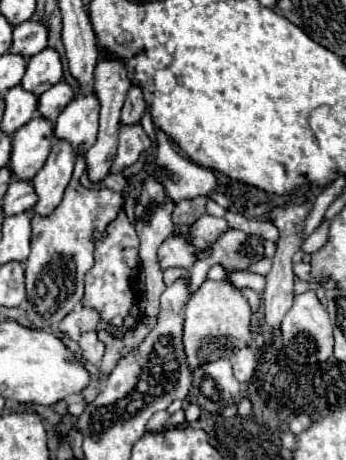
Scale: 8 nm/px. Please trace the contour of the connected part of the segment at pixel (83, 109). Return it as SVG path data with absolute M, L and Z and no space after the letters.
M79 94L73 98L61 116L55 122L55 136L65 138L77 150L77 154L85 154L97 140L97 124L99 124L99 100L97 94Z

